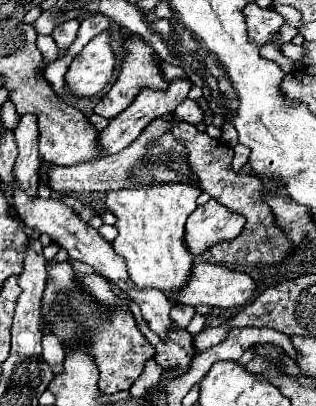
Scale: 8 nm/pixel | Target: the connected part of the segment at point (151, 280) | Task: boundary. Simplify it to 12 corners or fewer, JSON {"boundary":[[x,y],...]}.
{"boundary":[[200,188],[108,192],[112,246],[136,288],[172,300],[196,256],[184,240]]}

